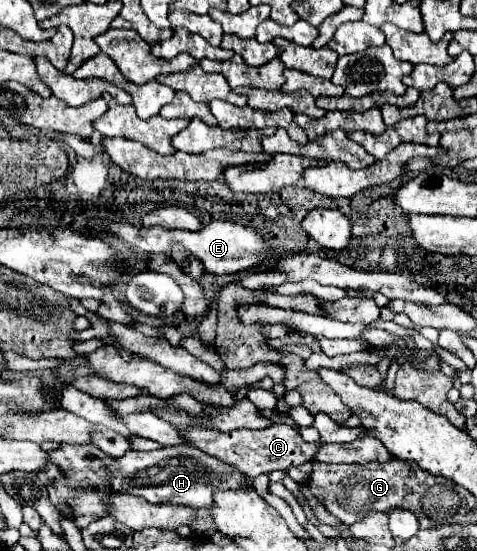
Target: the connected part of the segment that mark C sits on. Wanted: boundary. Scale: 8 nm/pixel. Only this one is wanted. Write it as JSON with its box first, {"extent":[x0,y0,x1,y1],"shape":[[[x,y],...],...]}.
{"extent":[176,424,322,478],"shape":[[[178,424],[176,426],[180,438],[184,438],[190,446],[226,462],[236,466],[240,472],[248,474],[250,478],[256,478],[260,474],[270,474],[272,470],[288,470],[292,466],[300,466],[304,462],[314,462],[316,452],[320,450],[322,442],[312,442],[306,444],[302,440],[302,436],[298,434],[296,428],[288,426],[288,424],[272,424],[268,428],[262,430],[234,430],[230,434],[212,430],[212,428],[204,428],[204,426],[186,426],[186,424]]]}

